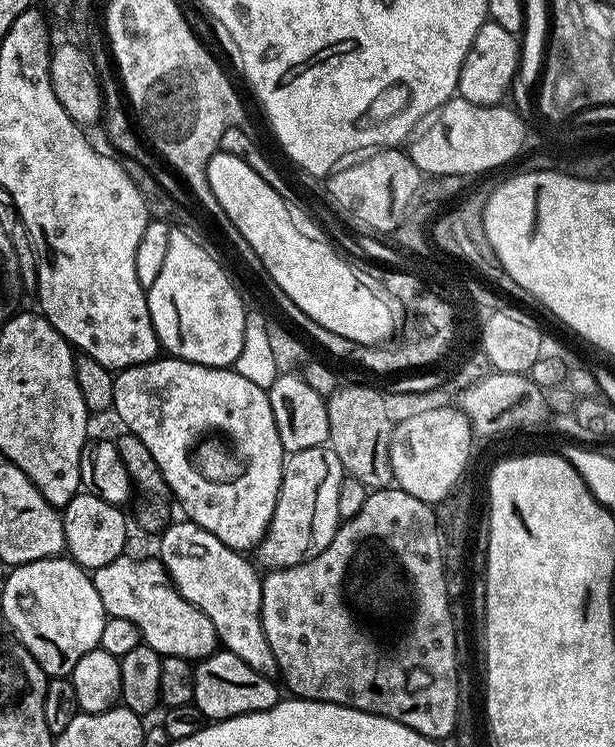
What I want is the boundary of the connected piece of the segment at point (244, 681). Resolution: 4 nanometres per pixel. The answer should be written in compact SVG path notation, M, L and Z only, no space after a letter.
M217 650L204 657L195 665L193 701L200 707L209 721L229 720L235 716L245 716L251 712L270 710L282 699L282 693L276 689L276 680L270 676L258 674L254 666L246 666L238 654L227 650Z

